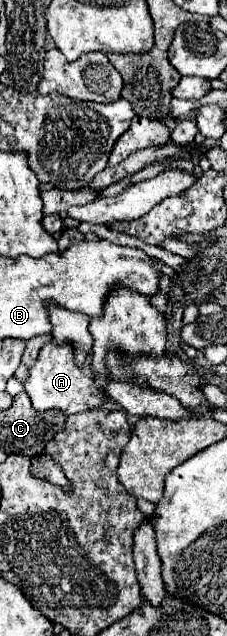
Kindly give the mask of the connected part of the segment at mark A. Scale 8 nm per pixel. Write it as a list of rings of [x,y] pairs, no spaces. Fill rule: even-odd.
[[[51,340],[41,348],[39,356],[41,358],[29,370],[29,378],[25,382],[25,390],[29,392],[29,398],[31,398],[35,410],[59,408],[65,414],[73,414],[73,412],[83,412],[87,408],[97,408],[99,404],[103,404],[107,400],[107,398],[103,398],[105,394],[93,386],[91,368],[89,368],[91,356],[87,356],[87,360],[79,366],[75,362],[73,344],[69,344],[69,342],[57,344],[55,340]],[[59,356],[61,356],[61,360],[59,360]]]

